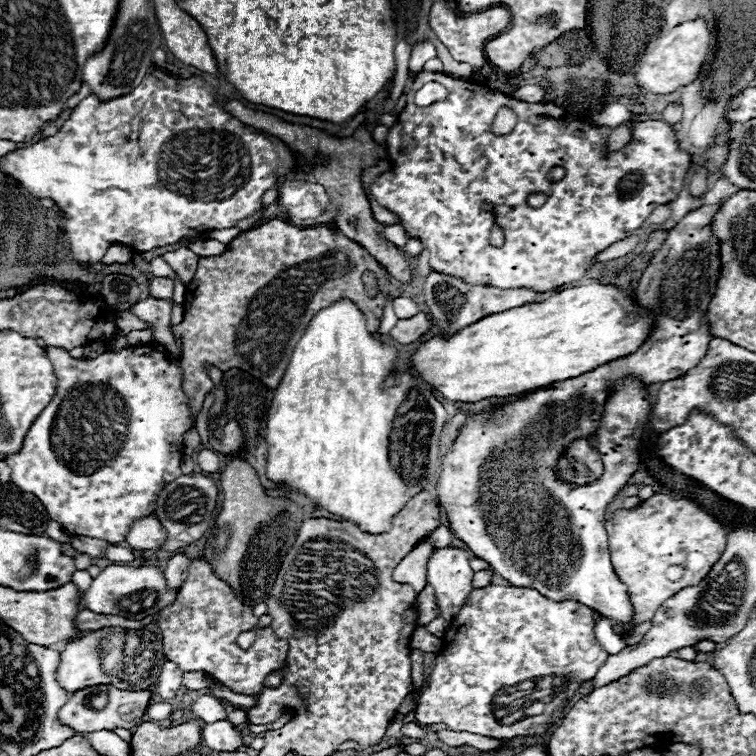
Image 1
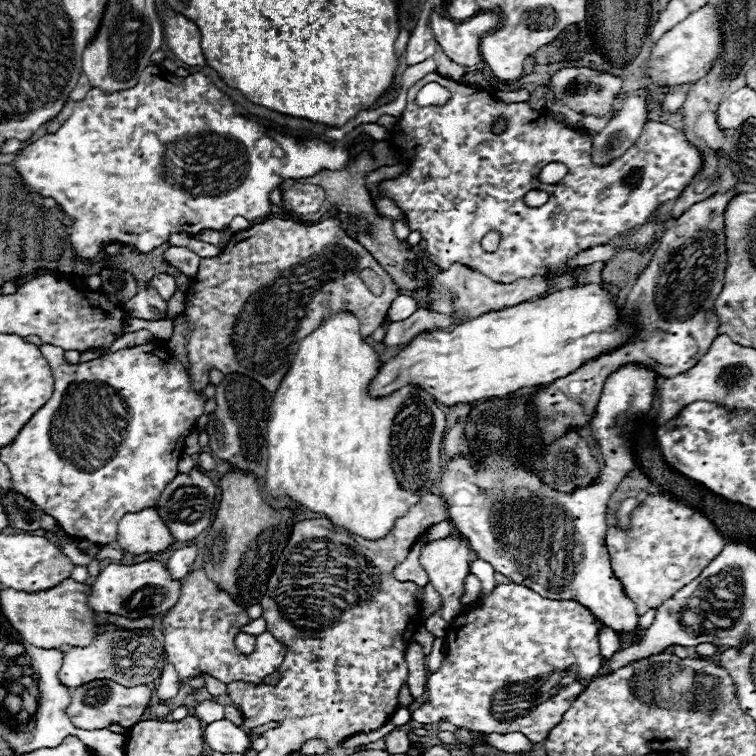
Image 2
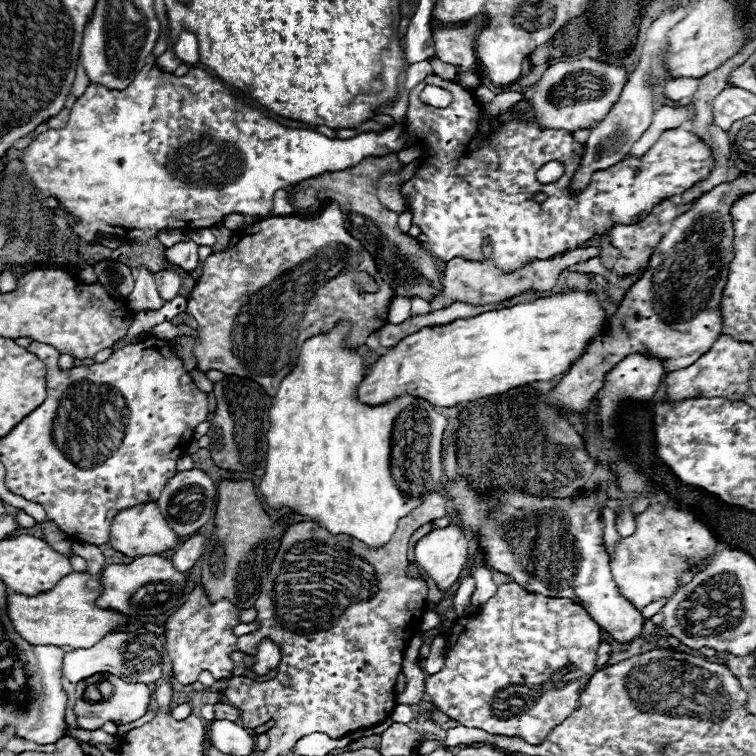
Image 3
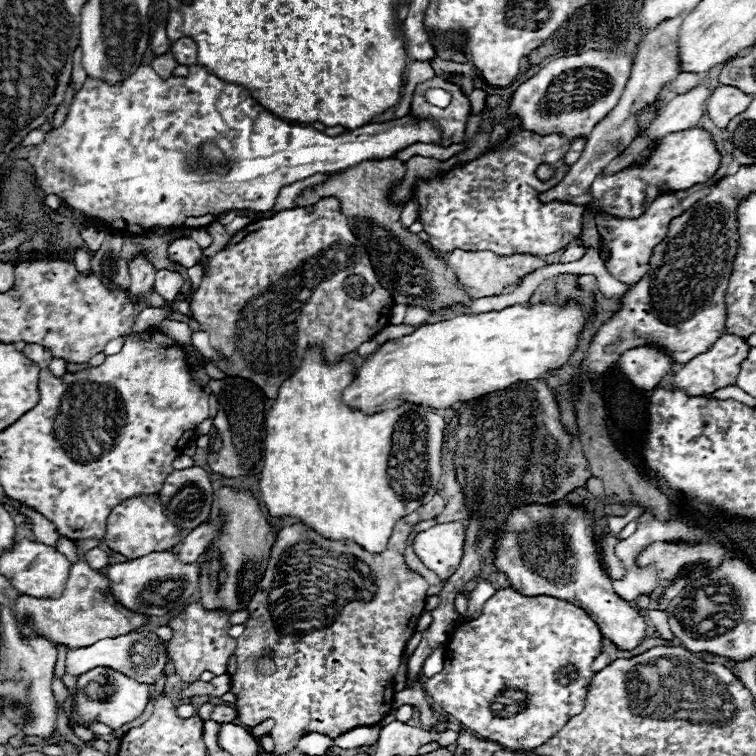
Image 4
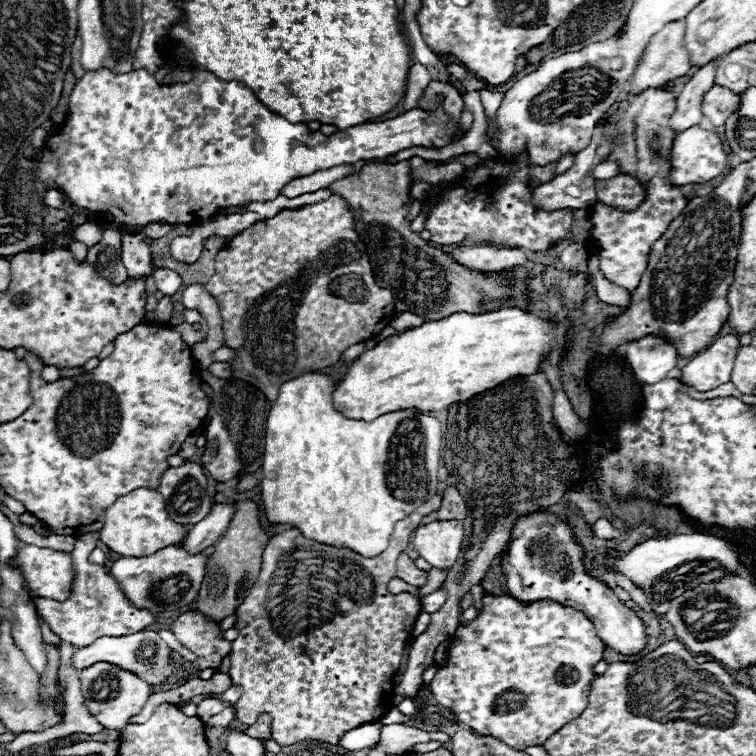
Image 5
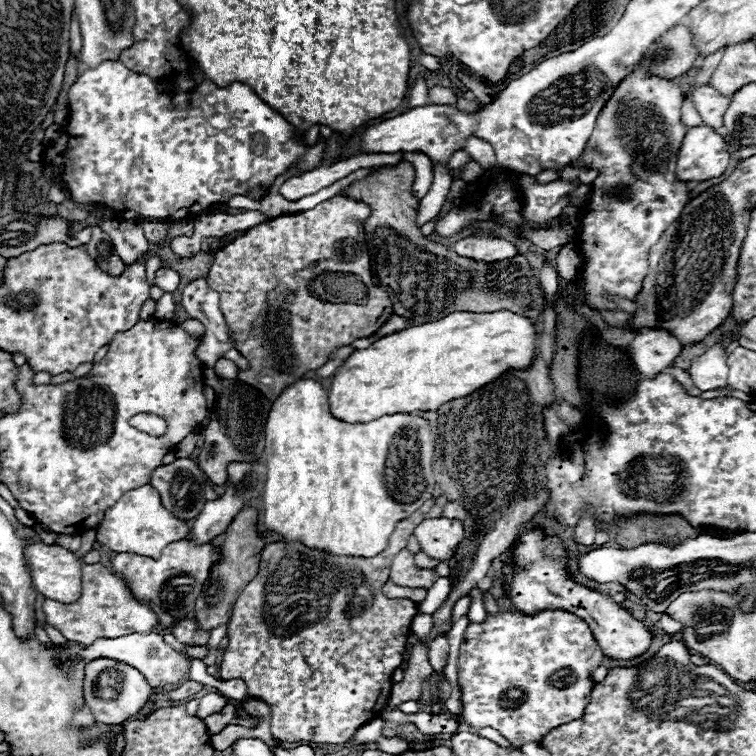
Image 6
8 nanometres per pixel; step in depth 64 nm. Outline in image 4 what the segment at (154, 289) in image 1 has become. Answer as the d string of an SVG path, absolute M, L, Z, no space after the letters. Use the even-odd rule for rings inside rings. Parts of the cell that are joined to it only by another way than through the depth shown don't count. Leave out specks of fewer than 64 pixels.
M158 270L158 272L156 272L154 286L156 286L156 292L158 292L164 300L172 302L172 300L178 296L180 288L182 288L182 276L180 276L178 272Z

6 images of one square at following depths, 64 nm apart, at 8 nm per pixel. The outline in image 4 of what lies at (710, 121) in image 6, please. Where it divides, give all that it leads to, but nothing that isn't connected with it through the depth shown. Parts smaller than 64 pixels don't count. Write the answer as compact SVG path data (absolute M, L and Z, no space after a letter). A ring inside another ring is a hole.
M720 86L708 100L708 114L718 128L726 128L734 116L742 114L750 106L750 102L750 94L732 86Z

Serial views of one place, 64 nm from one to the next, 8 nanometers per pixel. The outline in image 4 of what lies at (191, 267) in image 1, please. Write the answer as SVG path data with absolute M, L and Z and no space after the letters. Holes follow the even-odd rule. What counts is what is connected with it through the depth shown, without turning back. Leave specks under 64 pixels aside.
M178 238L176 242L170 244L168 248L168 258L172 262L182 264L184 268L192 268L194 264L200 262L200 246L192 238Z

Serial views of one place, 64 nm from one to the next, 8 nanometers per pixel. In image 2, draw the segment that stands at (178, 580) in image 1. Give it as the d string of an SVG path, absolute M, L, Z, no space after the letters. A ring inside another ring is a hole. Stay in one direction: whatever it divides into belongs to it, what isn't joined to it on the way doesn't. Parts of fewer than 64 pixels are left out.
M194 544L174 550L174 554L166 562L166 568L170 568L170 576L174 576L174 580L182 580L190 572L196 556L198 556L198 550Z

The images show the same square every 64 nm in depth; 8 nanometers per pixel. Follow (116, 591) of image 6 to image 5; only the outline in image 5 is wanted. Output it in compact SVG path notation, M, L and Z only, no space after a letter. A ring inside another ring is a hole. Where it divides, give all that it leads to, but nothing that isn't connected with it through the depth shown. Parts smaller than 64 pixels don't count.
M98 532L84 534L76 540L76 548L72 552L74 560L74 582L70 596L64 602L48 600L48 598L32 598L38 616L48 624L48 628L64 642L72 646L88 646L96 638L102 636L124 636L144 630L154 622L154 616L148 610L134 608L126 596L122 594L116 580L106 572L104 566L90 564L86 558L86 552L92 552L100 542Z

